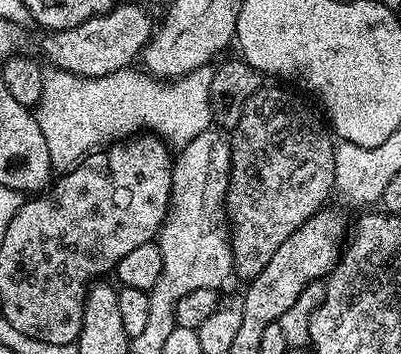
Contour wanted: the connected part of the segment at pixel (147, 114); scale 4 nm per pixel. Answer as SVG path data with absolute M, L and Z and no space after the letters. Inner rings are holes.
M128 67L106 76L77 76L53 70L42 79L43 94L35 106L35 115L43 138L47 138L47 154L51 154L58 173L68 172L100 144L108 146L146 132L160 136L170 146L184 146L213 124L209 101L212 67L196 68L180 80L168 82L158 82L141 70L133 71Z

